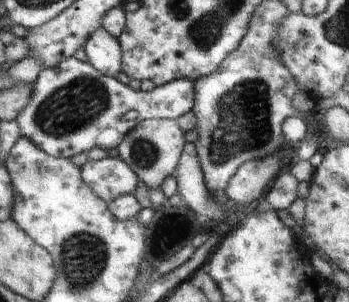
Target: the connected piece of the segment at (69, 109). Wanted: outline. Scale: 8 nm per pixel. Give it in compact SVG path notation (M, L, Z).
M74 56L65 58L57 66L44 68L34 85L31 102L17 119L21 134L32 138L42 151L46 151L55 158L73 158L76 154L93 150L93 148L111 150L119 146L124 137L140 122L159 118L176 119L187 114L196 104L195 82L189 78L155 86L151 91L133 90L118 79L101 74L89 61L81 62Z

